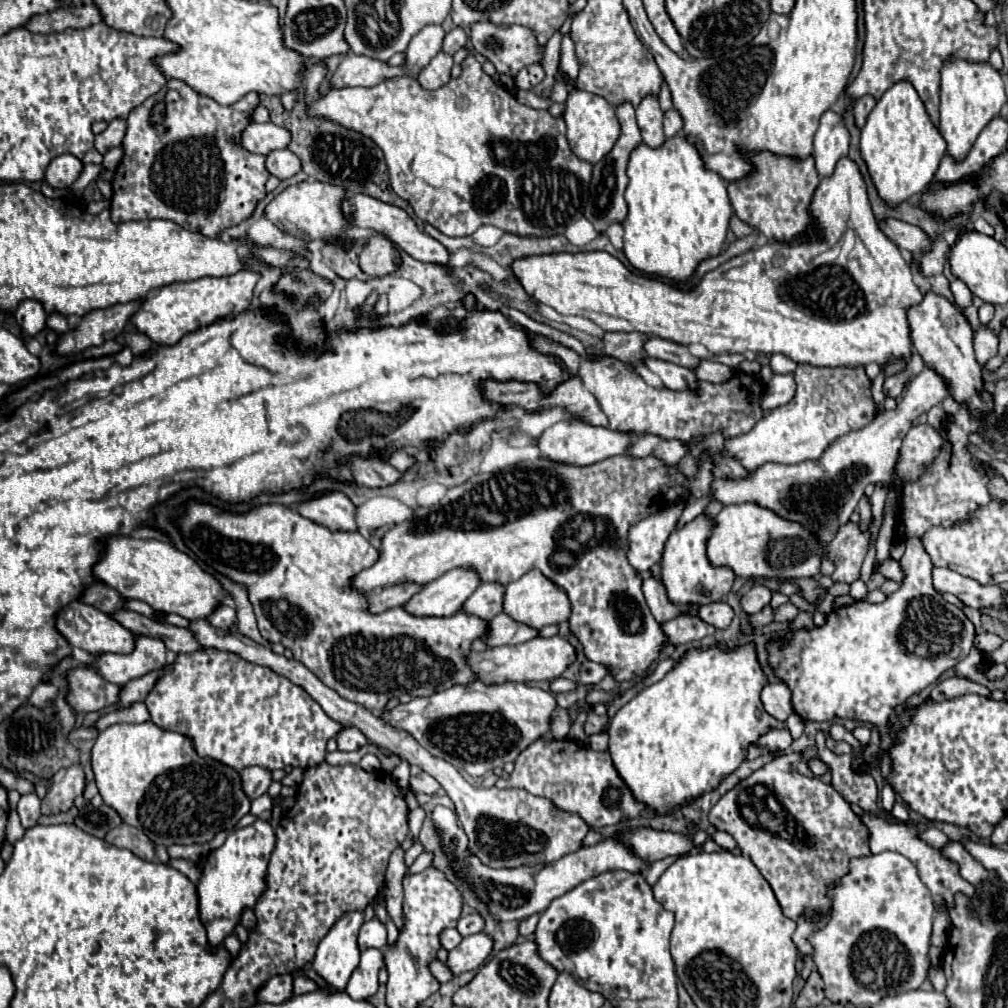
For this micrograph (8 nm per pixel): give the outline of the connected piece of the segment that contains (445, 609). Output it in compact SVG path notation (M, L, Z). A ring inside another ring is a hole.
M450 570L426 584L402 608L412 616L452 616L480 586L474 570Z

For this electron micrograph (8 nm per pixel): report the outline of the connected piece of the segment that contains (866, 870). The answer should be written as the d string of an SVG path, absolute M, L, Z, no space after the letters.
M882 852L868 858L850 860L850 872L830 890L834 900L832 918L824 930L810 936L814 946L814 964L826 982L826 998L832 1002L878 1004L886 994L892 996L916 990L930 968L928 946L932 932L934 902L926 884L918 878L916 866L898 852Z

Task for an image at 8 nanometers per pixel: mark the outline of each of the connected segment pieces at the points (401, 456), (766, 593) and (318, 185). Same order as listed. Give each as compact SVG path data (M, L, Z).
M398 448L398 450L394 450L392 454L388 454L388 462L396 468L396 470L406 470L406 466L410 466L410 462L414 462L412 460L412 456L408 456L402 448Z
M752 586L740 598L740 608L746 614L756 614L756 612L760 612L770 602L770 596L772 596L772 592L766 586Z
M300 182L282 190L264 210L264 218L278 226L280 220L290 220L296 226L296 236L304 240L318 240L336 234L348 220L340 212L340 202L344 190L340 186L330 186L324 182Z

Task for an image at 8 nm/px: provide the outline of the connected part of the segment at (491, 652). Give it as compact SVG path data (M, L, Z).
M532 638L530 642L516 644L516 646L496 646L486 648L484 652L470 652L466 656L466 664L476 674L476 678L484 684L506 684L506 682L540 682L540 680L554 680L558 678L568 664L574 660L574 648L562 638Z

